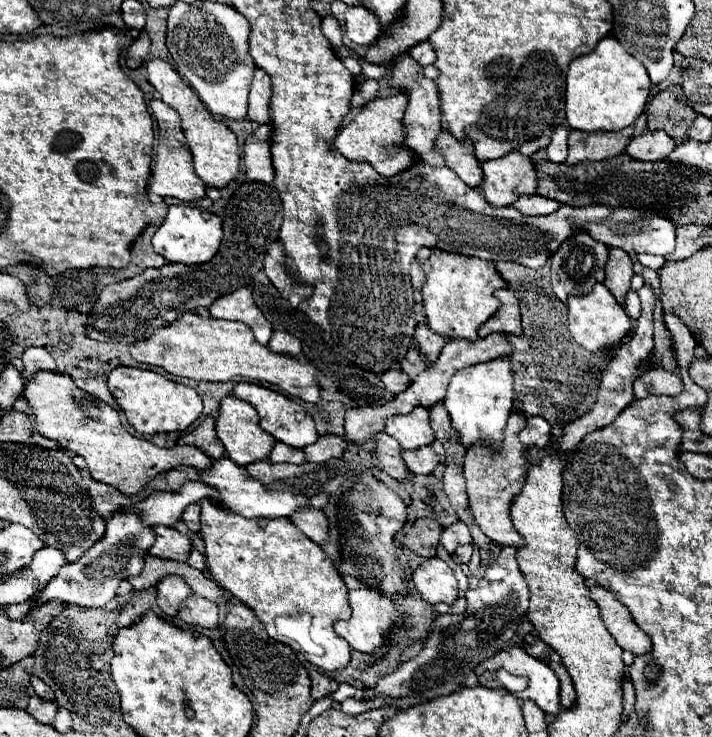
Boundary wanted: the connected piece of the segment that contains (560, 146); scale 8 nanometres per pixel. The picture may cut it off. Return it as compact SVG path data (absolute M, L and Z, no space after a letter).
M562 124L562 126L556 128L556 132L554 132L554 136L552 136L552 142L550 142L550 146L546 148L548 160L552 160L552 162L556 162L556 164L566 162L566 148L568 148L566 142L568 142L568 128L566 128L566 124Z

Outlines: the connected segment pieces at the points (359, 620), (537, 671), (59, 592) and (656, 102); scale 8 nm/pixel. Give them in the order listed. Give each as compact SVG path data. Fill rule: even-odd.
M360 588L360 590L350 590L348 592L348 600L352 606L352 618L344 620L344 622L336 622L334 630L338 636L342 636L356 652L364 652L364 654L374 654L376 650L380 650L386 644L386 636L390 626L406 622L404 614L400 614L394 606L394 602L390 598L384 598L380 592L370 590L370 588Z
M514 646L514 648L510 648L510 650L498 652L496 656L484 660L482 664L478 664L478 668L476 668L474 672L476 672L476 676L478 676L478 680L480 680L482 686L488 686L488 688L500 688L500 682L496 680L496 672L498 672L500 668L508 670L510 674L528 678L530 684L526 686L526 690L522 690L522 692L518 694L520 700L532 700L532 702L536 702L536 706L540 706L548 716L556 716L556 714L560 712L560 682L558 682L556 674L554 674L544 662L540 662L540 660L532 658L532 656L528 656L522 648Z
M116 510L106 522L106 534L102 536L102 540L98 540L80 560L62 566L58 576L54 576L48 582L48 586L40 592L36 600L26 600L24 604L18 606L16 604L8 606L6 612L12 618L20 618L24 616L24 612L28 612L28 608L36 604L44 604L46 600L54 600L54 598L78 606L104 606L108 600L116 596L116 588L122 580L140 574L144 566L144 556L148 554L152 544L154 544L152 526L144 524L138 514Z
M670 86L652 98L648 108L648 130L664 130L676 142L684 142L688 128L692 126L696 112L686 104L684 90L680 86Z

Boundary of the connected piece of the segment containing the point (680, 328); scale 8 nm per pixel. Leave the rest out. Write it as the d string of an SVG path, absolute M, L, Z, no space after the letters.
M664 312L662 318L664 318L664 326L666 326L668 332L670 332L672 352L674 352L674 358L676 358L676 362L678 362L678 370L680 370L680 356L684 356L684 362L692 362L692 360L694 360L696 340L690 336L690 330L688 330L676 316Z

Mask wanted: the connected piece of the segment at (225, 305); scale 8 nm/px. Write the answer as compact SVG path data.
M240 288L236 292L216 300L210 306L210 316L248 324L256 336L256 342L260 342L262 346L266 346L272 336L272 324L264 318L264 314L256 306L254 296L248 288Z

